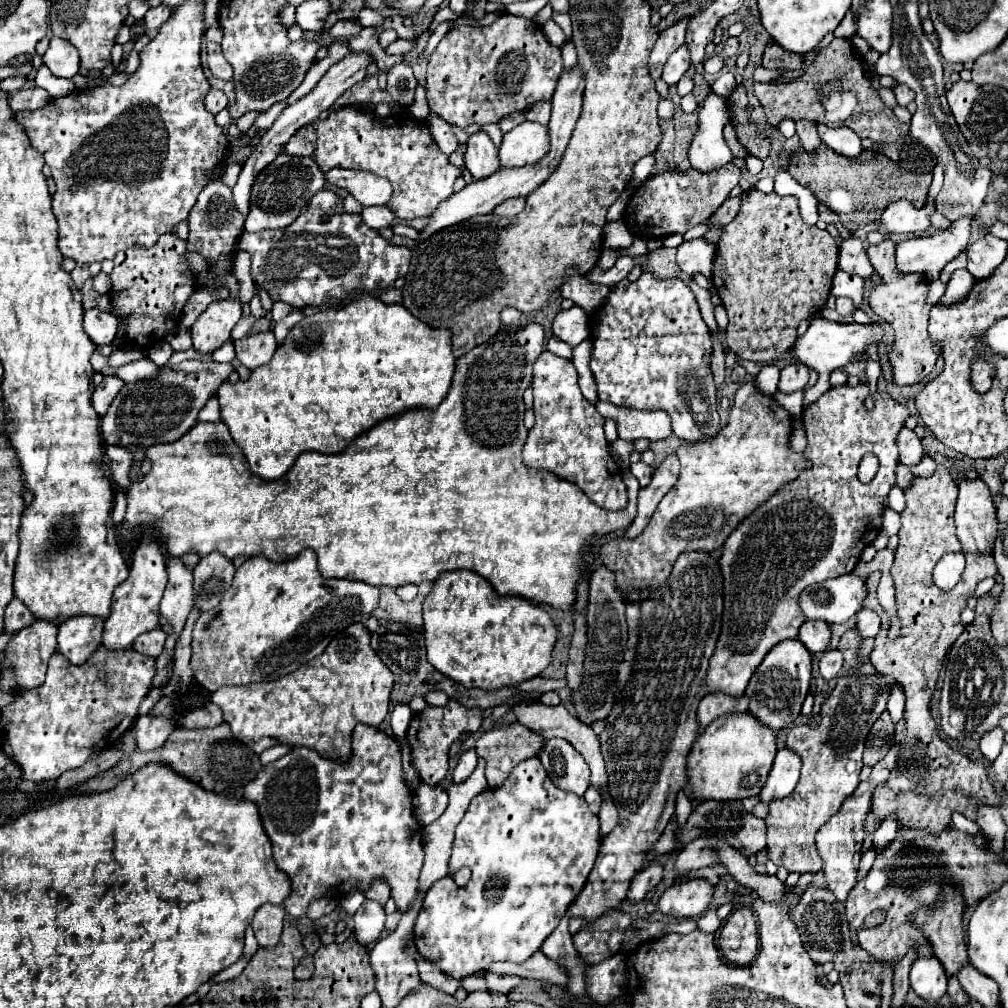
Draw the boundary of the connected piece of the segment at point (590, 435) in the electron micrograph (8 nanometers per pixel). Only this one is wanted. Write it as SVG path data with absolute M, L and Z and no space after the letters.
M550 351L534 363L534 415L536 423L528 431L528 439L522 447L522 461L532 469L546 469L560 479L576 483L590 501L608 511L622 511L628 503L628 491L620 477L620 467L614 463L604 437L604 417L596 407L584 399L578 391L578 373L570 359L558 357Z

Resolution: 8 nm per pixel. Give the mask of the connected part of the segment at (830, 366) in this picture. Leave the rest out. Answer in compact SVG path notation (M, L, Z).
M814 317L806 333L804 333L804 337L796 339L796 343L794 343L794 357L798 361L806 363L808 367L812 367L814 371L818 371L818 375L820 375L817 383L809 390L805 390L803 408L817 401L818 397L826 392L826 389L830 389L828 387L828 377L830 377L832 371L842 369L848 363L854 363L856 357L866 355L870 347L878 347L882 343L882 337L884 337L884 329L882 329L880 323L866 323L866 325L850 323L850 325L844 325L844 323L828 321L824 317Z

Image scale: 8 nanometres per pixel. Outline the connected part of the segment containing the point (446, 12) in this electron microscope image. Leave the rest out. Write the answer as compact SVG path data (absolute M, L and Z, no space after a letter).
M448 6L440 9L434 16L432 22L430 23L428 30L433 32L434 29L442 22L447 20L457 20L459 17L456 13L452 12Z

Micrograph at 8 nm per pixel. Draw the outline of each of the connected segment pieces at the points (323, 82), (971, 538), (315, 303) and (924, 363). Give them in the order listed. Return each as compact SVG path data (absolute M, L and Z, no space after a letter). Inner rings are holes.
M362 51L360 55L354 55L354 53L346 55L342 61L338 61L336 65L332 65L332 67L326 71L326 75L318 81L318 85L316 85L306 97L302 97L300 101L296 101L294 105L290 105L288 109L282 111L282 115L280 115L280 117L276 119L276 123L264 133L264 137L260 139L260 143L254 147L252 155L250 155L250 157L246 159L246 163L242 165L242 173L240 173L240 177L238 177L238 183L236 183L234 189L232 189L232 191L234 191L236 209L242 211L242 215L246 215L246 213L248 213L248 207L250 207L250 187L252 187L254 177L256 177L268 163L272 163L272 159L276 159L278 153L282 153L282 147L284 147L286 141L296 133L296 129L300 129L300 127L312 123L314 119L318 119L318 115L320 115L322 111L326 111L346 89L350 89L352 85L360 83L360 81L366 77L366 69L368 69L370 63L374 63L374 59L370 59L370 55L366 55L364 51Z
M964 479L958 483L958 503L956 503L956 535L962 543L962 549L966 553L988 553L994 551L994 541L998 535L998 519L996 519L996 507L990 497L990 489L986 483L978 479Z
M318 191L308 209L288 227L274 231L258 231L258 233L242 233L238 249L246 249L252 255L252 279L256 287L268 291L272 301L288 303L294 309L302 307L320 307L320 305L336 305L340 301L352 299L350 295L364 295L374 291L386 291L394 285L398 277L404 277L410 265L412 251L402 245L392 245L376 231L366 227L360 215L346 213L342 207L342 199L330 191Z
M884 239L882 243L868 247L868 259L874 265L876 273L882 277L882 285L870 293L870 307L876 315L880 315L886 323L890 323L896 331L894 347L890 349L888 357L894 367L894 383L898 385L912 385L920 379L928 377L936 357L940 355L940 347L930 339L928 327L928 313L930 305L926 303L928 283L922 275L896 275L894 269L894 241Z

